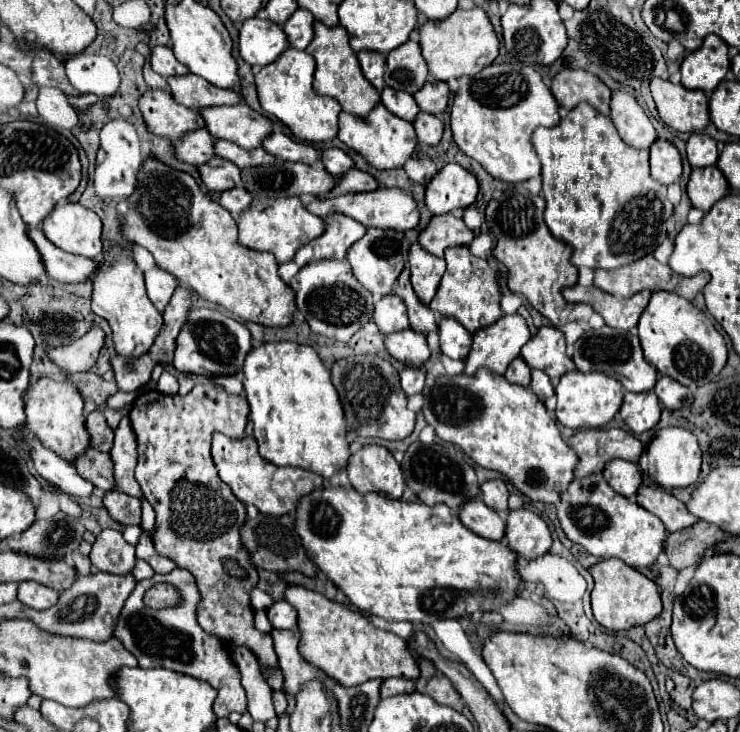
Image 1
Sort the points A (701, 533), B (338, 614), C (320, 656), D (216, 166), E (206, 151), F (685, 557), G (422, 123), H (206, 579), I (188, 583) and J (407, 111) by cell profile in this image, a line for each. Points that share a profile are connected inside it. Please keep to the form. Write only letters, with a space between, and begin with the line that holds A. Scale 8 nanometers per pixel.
A F
B C
D
E
G
H
I
J

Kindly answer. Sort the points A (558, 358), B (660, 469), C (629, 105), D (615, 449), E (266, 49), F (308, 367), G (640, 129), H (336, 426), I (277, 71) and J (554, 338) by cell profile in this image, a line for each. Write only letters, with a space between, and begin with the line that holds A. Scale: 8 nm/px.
A J
B
C G
D
E
F H
I

